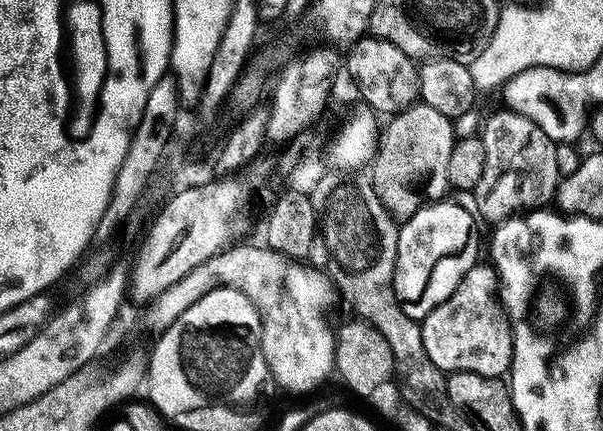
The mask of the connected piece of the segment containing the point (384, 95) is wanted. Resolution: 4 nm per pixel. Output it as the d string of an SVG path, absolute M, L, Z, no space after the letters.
M363 36L349 47L346 60L344 58L344 70L354 77L358 85L358 94L363 98L365 105L379 115L393 116L401 110L407 110L419 101L418 76L419 67L415 59L409 58L396 44L389 40L380 40L373 36Z

